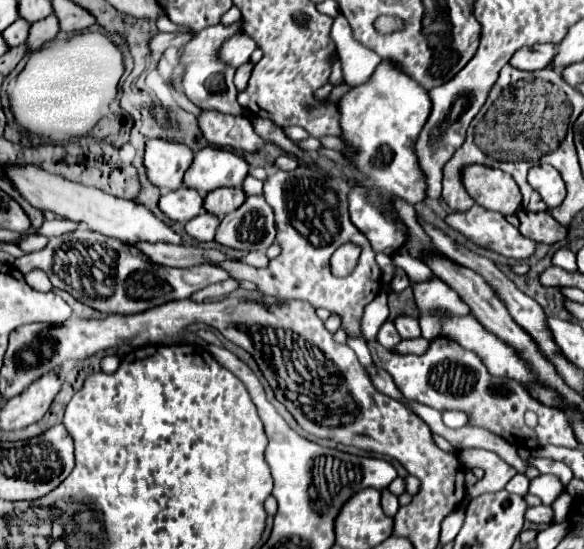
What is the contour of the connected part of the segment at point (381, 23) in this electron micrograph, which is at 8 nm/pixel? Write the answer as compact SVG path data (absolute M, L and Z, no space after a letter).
M380 16L374 23L374 27L380 32L394 32L400 26L402 26L402 22L398 18L390 18L390 16Z

